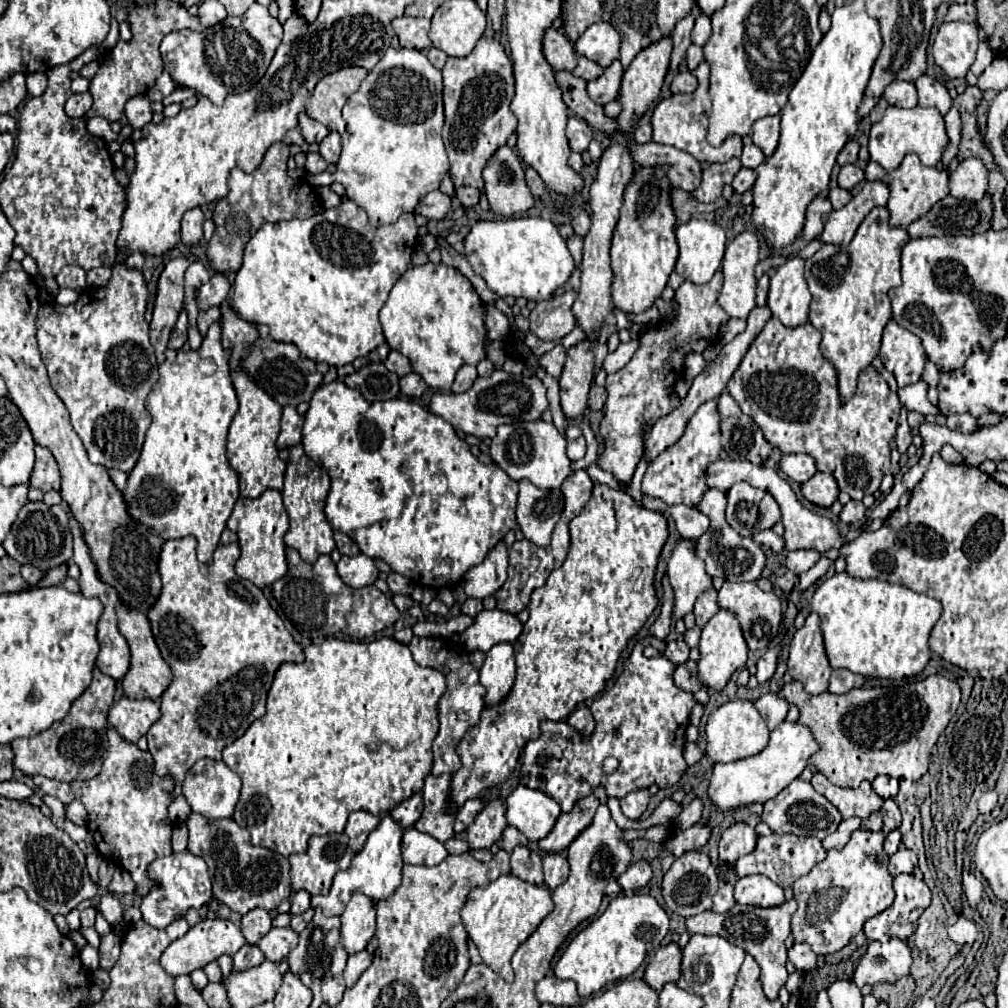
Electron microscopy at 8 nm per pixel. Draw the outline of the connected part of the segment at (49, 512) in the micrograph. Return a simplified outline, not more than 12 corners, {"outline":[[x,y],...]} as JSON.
{"outline":[[21,507],[3,547],[41,571],[73,555],[65,507]]}

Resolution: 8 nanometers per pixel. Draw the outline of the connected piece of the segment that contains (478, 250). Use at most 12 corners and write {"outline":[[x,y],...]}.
{"outline":[[543,217],[479,221],[465,257],[499,297],[547,301],[577,263]]}

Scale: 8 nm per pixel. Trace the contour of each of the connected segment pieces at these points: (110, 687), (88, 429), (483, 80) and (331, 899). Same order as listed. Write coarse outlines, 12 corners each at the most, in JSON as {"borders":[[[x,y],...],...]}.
{"borders":[[[93,681],[67,717],[15,739],[15,769],[59,781],[103,765],[115,681]],[[115,265],[37,341],[93,463],[131,473],[159,379],[143,273]],[[481,37],[443,67],[455,187],[515,133],[511,59]],[[387,813],[339,871],[323,915],[341,915],[351,893],[375,903],[401,883],[403,827]]]}

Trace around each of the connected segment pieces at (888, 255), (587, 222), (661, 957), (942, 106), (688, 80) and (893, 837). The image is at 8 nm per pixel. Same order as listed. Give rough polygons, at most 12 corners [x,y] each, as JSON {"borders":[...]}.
{"borders":[[[875,207],[805,261],[809,321],[847,401],[879,353],[903,227]],[[583,210],[571,225],[575,234],[585,237],[591,218]],[[661,947],[647,963],[643,981],[661,991],[677,983],[681,949]],[[927,75],[915,81],[919,107],[951,109],[951,97],[939,81]],[[681,69],[671,83],[673,93],[695,93],[697,79]],[[895,829],[885,839],[887,855],[901,845],[901,833]]]}

